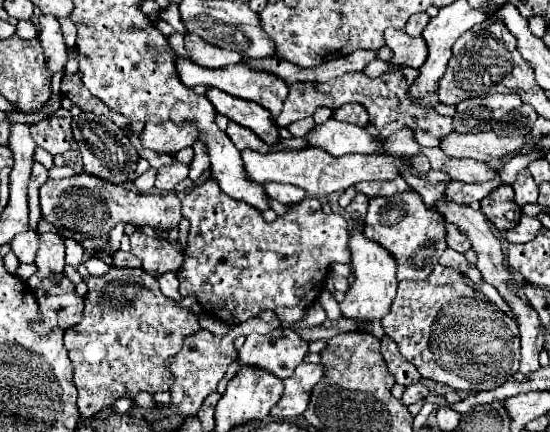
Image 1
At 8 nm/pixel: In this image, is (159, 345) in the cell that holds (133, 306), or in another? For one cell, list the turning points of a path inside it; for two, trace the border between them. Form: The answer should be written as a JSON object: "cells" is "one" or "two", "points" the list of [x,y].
{"cells":"one","points":[[135,333]]}

